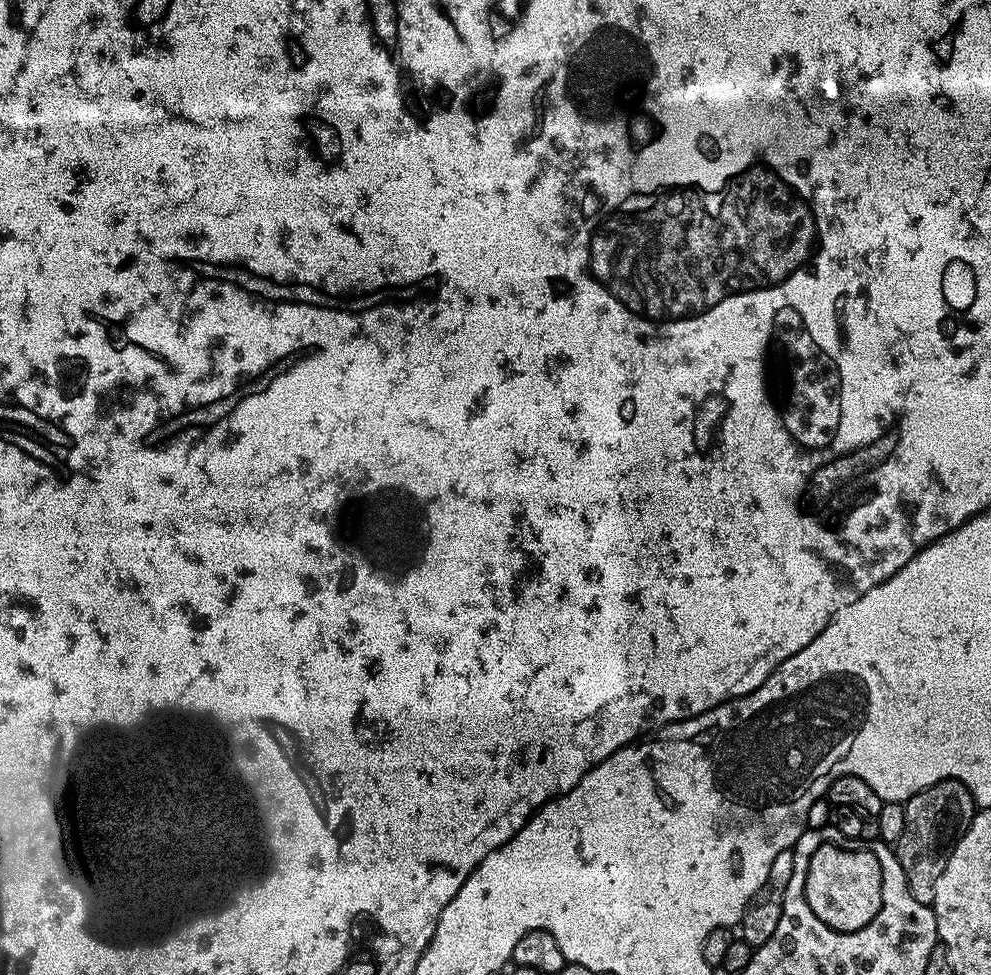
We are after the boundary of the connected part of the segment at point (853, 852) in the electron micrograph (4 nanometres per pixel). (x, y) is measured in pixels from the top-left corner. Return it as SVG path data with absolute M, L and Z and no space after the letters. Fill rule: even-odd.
M828 836L822 838L808 856L802 880L802 900L808 910L816 910L818 916L832 926L852 930L876 912L880 900L886 900L884 888L896 888L896 884L888 884L888 880L896 878L886 878L884 874L880 852L874 850L874 838L840 842Z

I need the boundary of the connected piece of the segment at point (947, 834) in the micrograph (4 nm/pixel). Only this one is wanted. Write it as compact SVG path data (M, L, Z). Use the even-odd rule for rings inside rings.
M943 780L914 794L904 801L903 806L906 823L894 851L902 866L902 874L906 874L910 894L914 894L918 902L930 906L934 902L934 886L946 866L948 855L972 821L974 801L972 795L956 780Z

